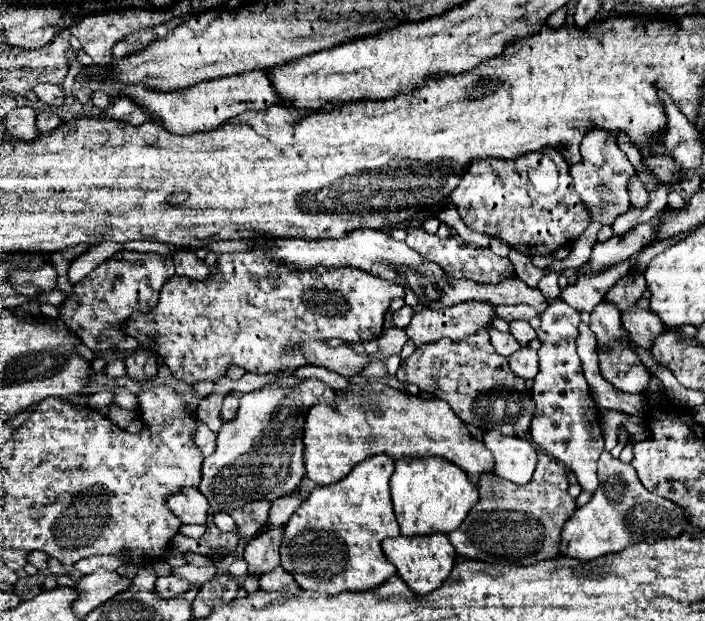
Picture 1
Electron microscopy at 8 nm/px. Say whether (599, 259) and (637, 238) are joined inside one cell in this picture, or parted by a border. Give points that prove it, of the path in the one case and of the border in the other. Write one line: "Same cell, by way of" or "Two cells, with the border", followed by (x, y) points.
Same cell, by way of (620, 249)

